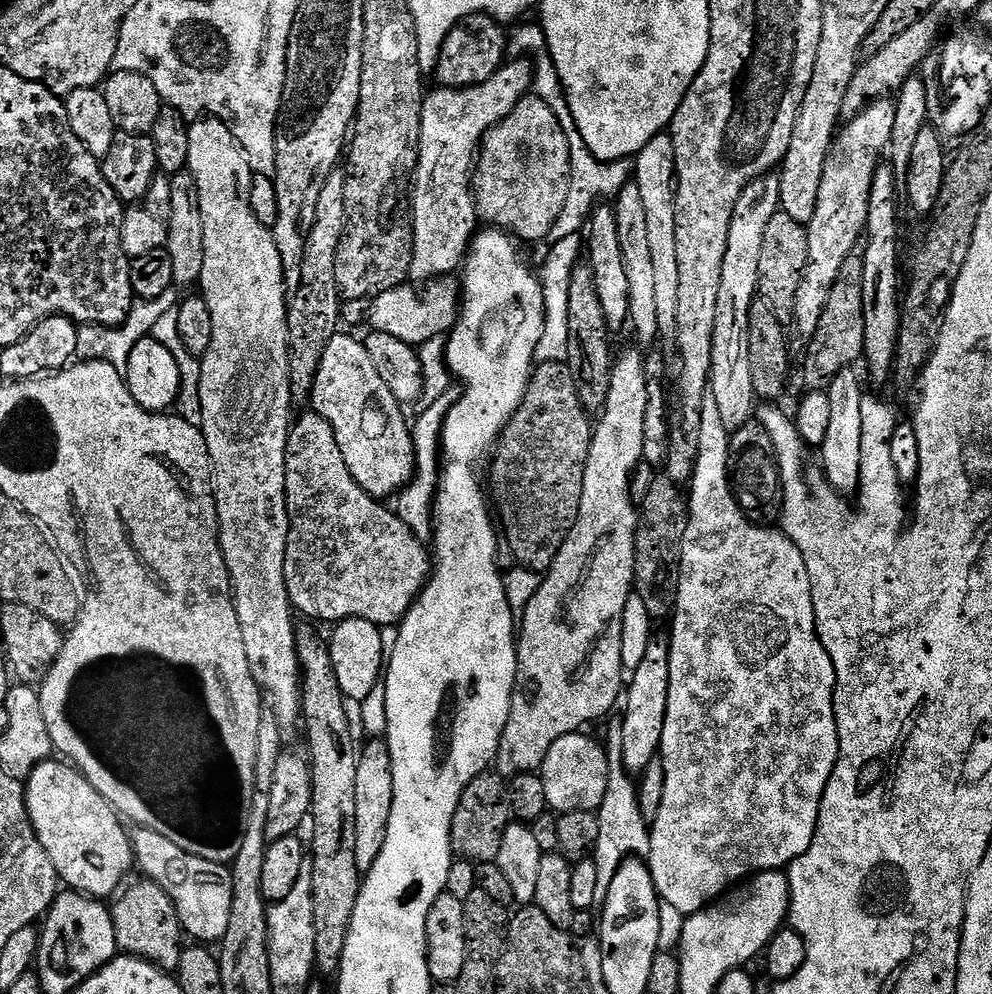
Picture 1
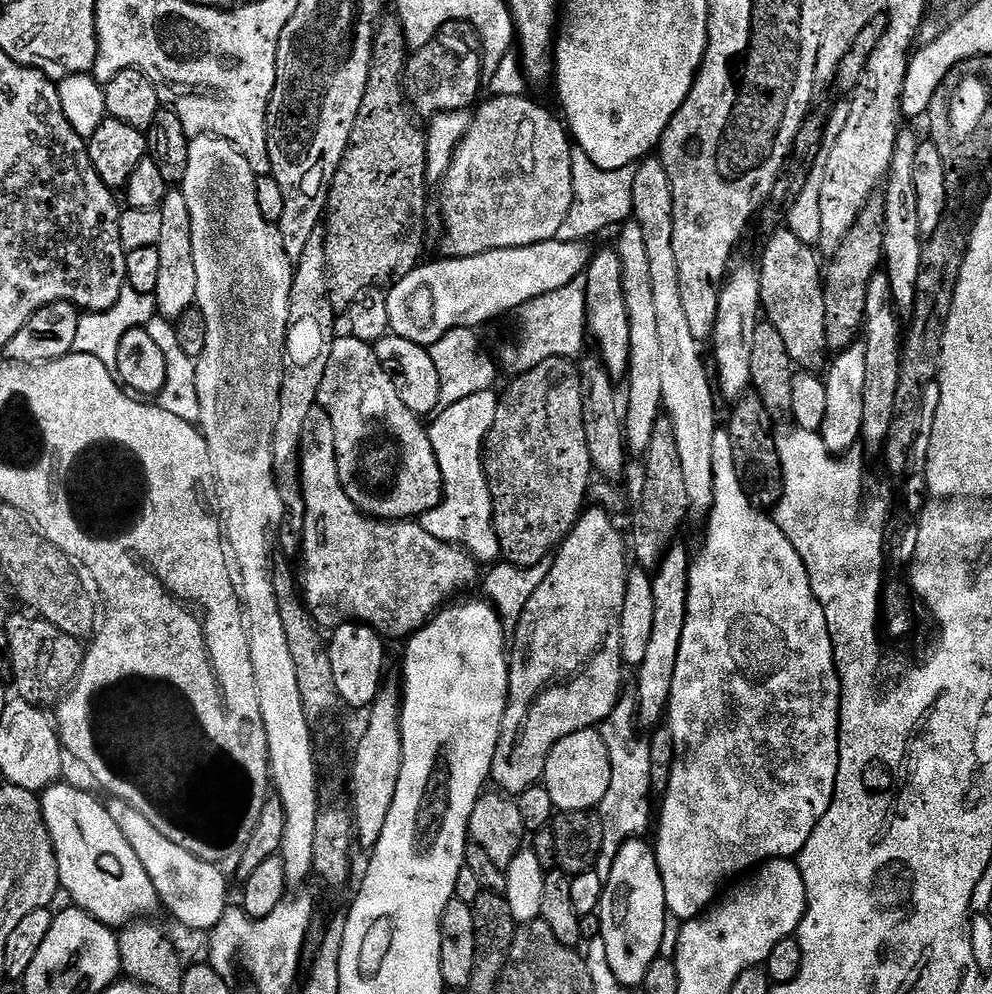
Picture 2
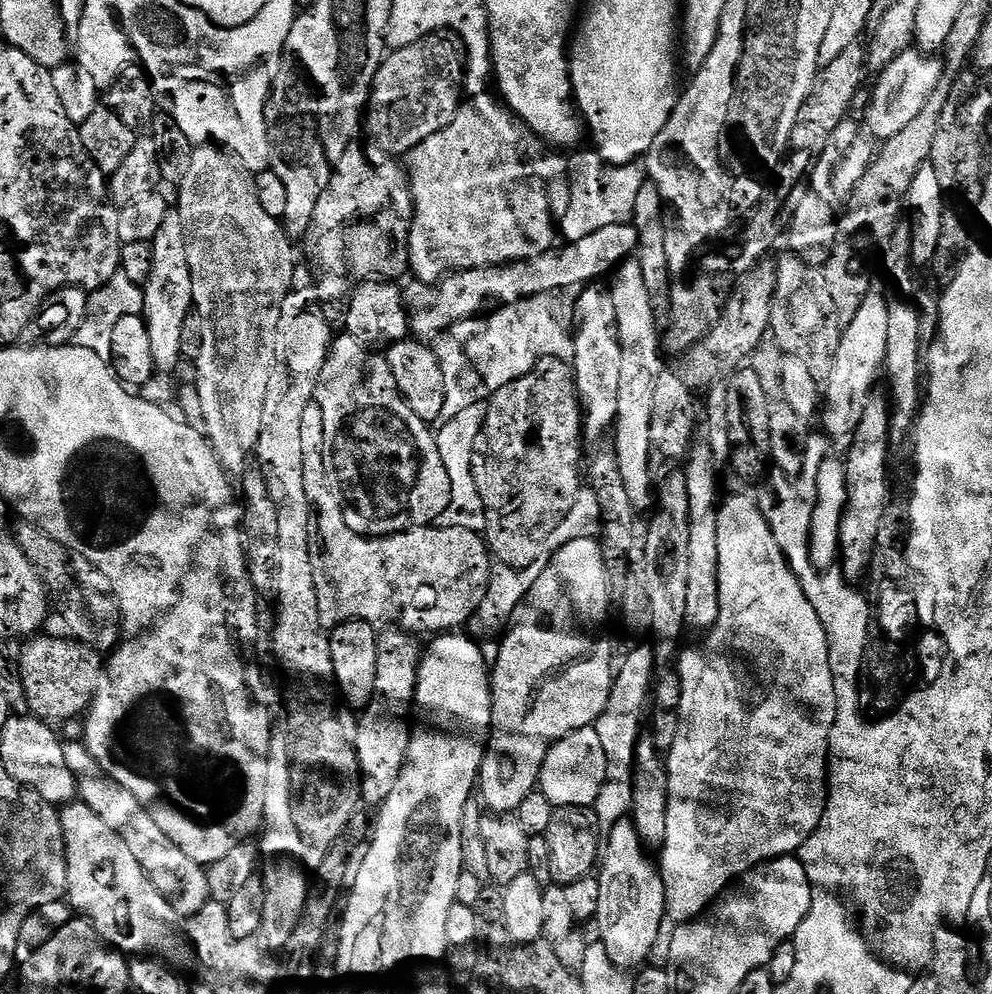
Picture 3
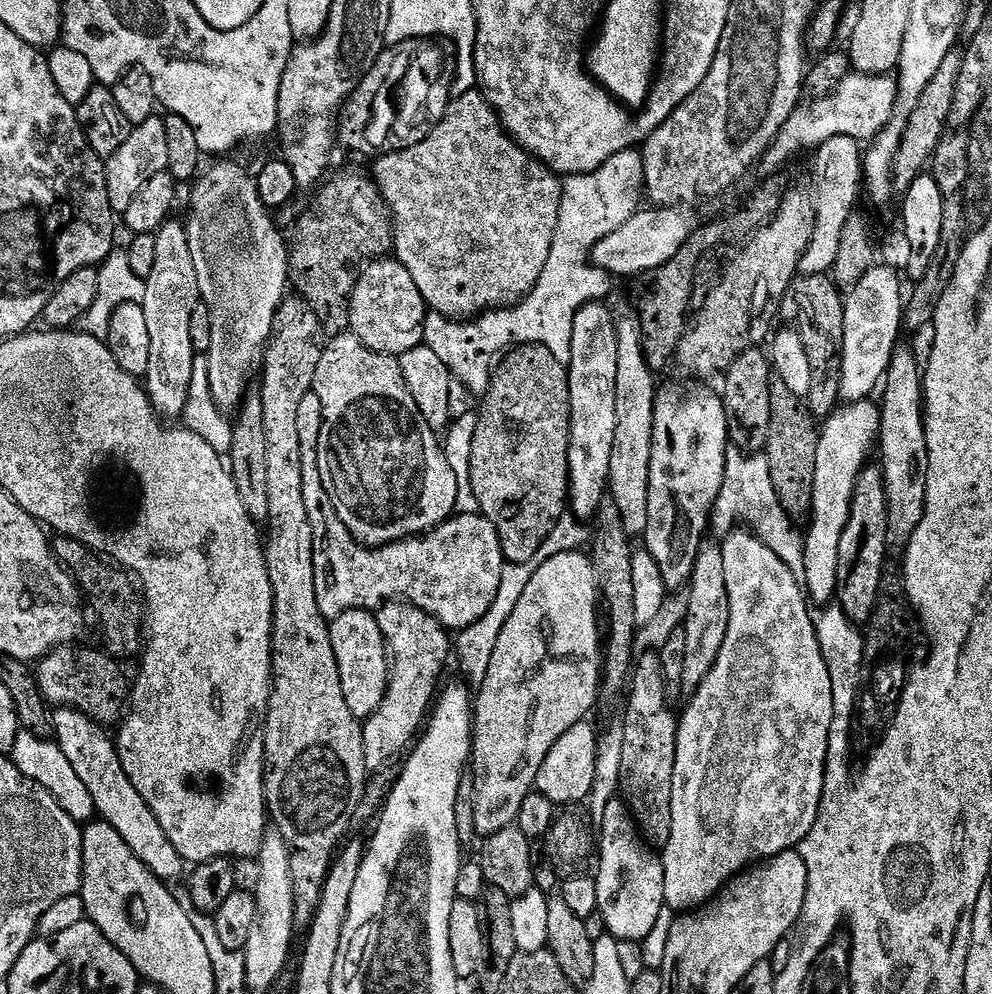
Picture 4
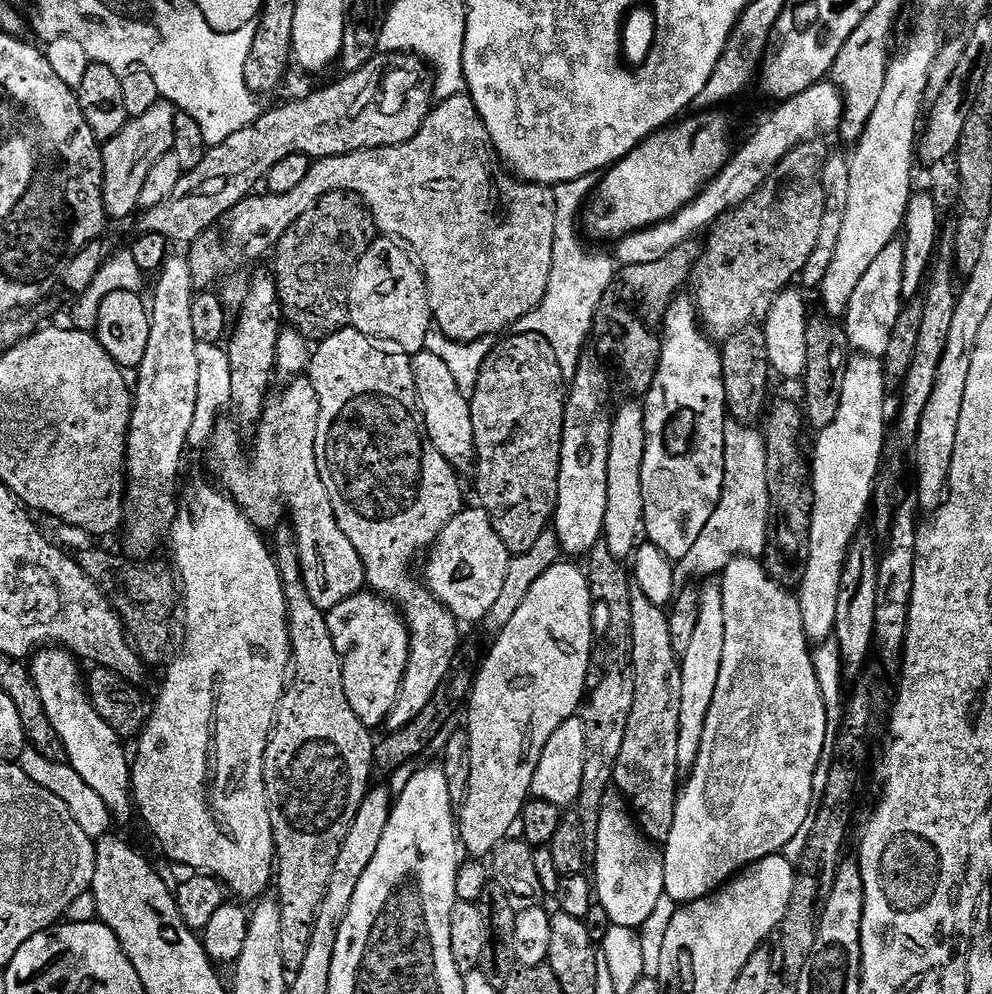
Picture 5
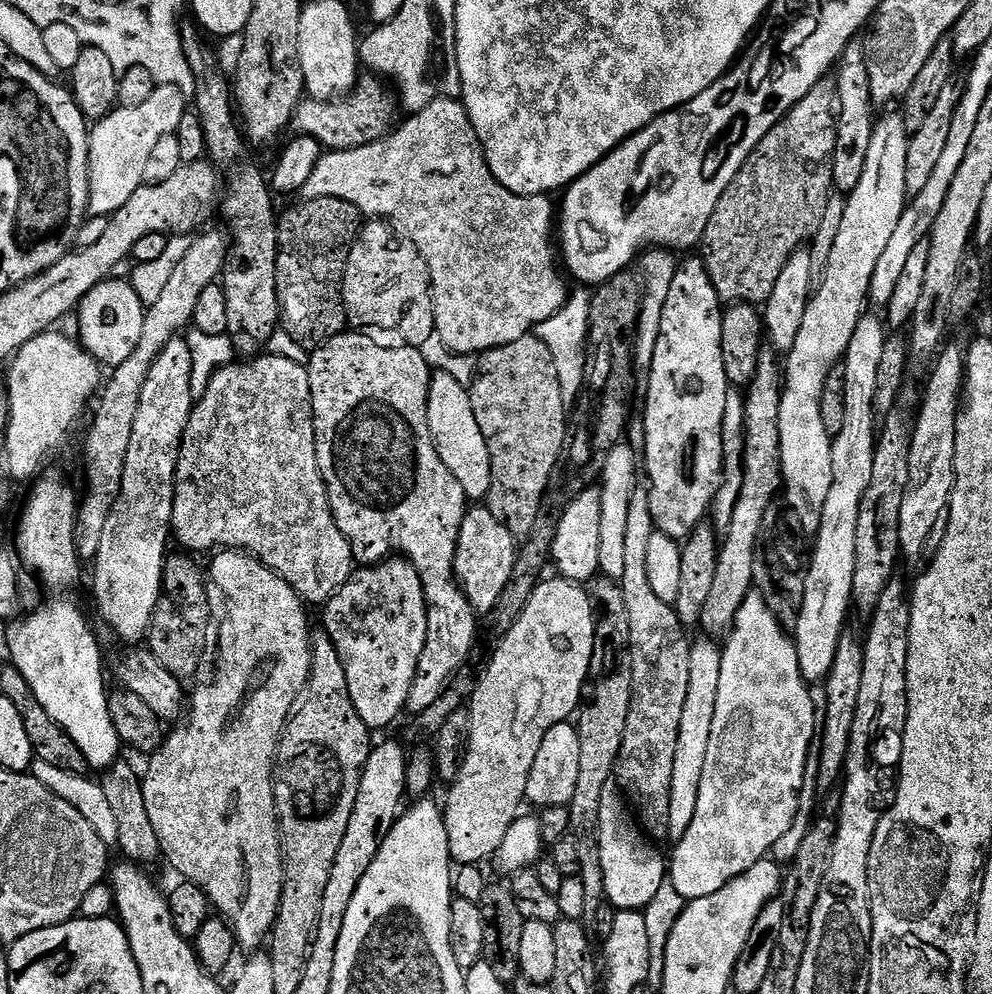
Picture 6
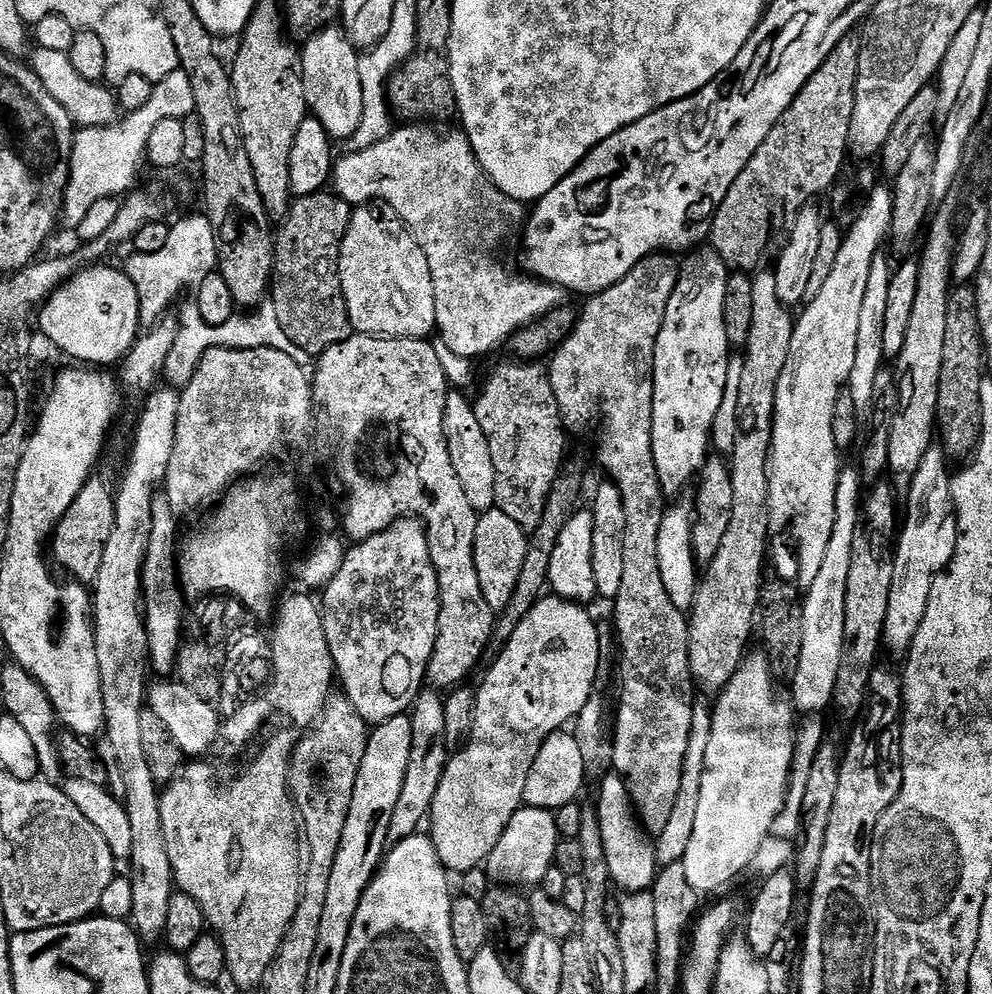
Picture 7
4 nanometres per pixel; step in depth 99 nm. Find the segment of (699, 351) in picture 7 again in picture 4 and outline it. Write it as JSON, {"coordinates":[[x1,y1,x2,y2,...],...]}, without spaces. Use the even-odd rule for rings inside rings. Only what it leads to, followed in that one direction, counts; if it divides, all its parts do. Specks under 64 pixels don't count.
{"coordinates":[[688,382,685,388,661,387,656,393,654,438,650,454,650,518,646,518,643,547,658,562,662,582,670,590,680,590,692,579,694,562,705,543,704,531,710,528,710,517,722,490,726,454,730,447,726,410,719,391,711,392,700,382]]}

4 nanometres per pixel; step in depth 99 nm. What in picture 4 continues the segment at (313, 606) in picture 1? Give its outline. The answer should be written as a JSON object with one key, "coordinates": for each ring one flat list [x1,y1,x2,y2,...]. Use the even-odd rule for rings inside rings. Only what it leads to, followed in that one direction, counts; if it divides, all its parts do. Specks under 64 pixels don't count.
{"coordinates":[[310,391,298,406,298,442,302,442,302,498,306,498,306,514,310,514,310,526,314,530,314,594,318,594,318,610,322,610,324,619,331,622,346,610,375,610,387,601,401,599,426,610,426,614,438,618,449,630,461,630,478,623,498,595,506,563,498,529,483,514,456,514,431,532,407,540,377,548,359,544,350,530,346,530,342,518,338,518,334,502,330,502,330,494,326,494,326,486,322,486,322,474,318,470,318,434,322,434,322,402,316,392]]}

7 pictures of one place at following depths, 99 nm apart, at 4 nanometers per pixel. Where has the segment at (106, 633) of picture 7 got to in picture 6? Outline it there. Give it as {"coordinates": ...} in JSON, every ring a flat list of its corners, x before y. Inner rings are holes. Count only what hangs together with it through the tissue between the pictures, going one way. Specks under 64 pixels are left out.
{"coordinates":[[177,338,172,340,166,346,166,350,162,350,162,354,158,354,158,358,150,366,150,374,146,374,146,386,142,386,142,398,140,399,140,405,138,406,138,414,134,414,134,434,130,434,130,450,126,450,126,466,124,467,124,473,122,474,122,490,120,491,120,496,116,500,115,506,112,508,112,513,110,514,110,519,106,522,106,530,102,534,102,542,98,545,98,554,94,561,94,567,96,567,96,573,92,576,92,592,96,595,96,608,100,611,100,616,105,620,106,623,112,627,112,632,120,640,125,640,128,646,136,646,141,643,147,637,148,630,152,626,152,615,156,612,156,608,160,604,160,598,162,593,165,591,164,587,164,562,168,559,170,555,170,549,168,549,168,540,170,544,170,537,172,536,172,515,174,514,174,490,176,489,176,467,178,466,178,454,180,453,180,443,184,440,184,431,186,430,186,422,190,418,192,413,192,406,194,403,194,397,192,394,192,356,190,346,188,345,187,339]]}

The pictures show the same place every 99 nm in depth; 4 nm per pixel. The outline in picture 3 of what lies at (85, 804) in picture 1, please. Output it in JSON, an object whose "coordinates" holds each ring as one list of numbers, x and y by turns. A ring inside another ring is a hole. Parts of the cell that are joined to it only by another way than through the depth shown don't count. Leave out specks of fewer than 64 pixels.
{"coordinates":[[82,802,63,805,60,821,68,855,66,899,100,933,100,939,121,953,163,958,172,966,191,961,194,952,182,931,181,917,150,882,146,870,138,866,138,858,134,858,120,835]]}

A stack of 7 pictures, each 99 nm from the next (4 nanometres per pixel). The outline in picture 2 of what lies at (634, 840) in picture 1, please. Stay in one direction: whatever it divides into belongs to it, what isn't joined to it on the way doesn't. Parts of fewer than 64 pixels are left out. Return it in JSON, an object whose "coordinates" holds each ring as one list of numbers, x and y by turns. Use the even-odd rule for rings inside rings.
{"coordinates":[[632,694,621,695,618,703,615,704,614,710,604,719,603,723,598,726,598,731,603,742,606,744,607,753,610,756,611,780,606,795,602,798,598,809,600,821,603,824,603,846,599,858,596,859,595,871,598,878,606,882,610,878,610,871,613,869,613,860,625,840,643,837,650,822,650,804,648,798,652,796,651,776,650,776,650,744,647,739,640,740,636,734,638,729,638,717,636,714,636,697]]}

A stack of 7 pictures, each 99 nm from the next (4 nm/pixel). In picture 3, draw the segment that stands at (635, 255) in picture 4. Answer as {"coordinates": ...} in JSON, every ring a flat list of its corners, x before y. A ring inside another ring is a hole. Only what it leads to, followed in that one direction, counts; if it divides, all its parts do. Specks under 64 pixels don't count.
{"coordinates":[[627,223,603,224,601,228,594,230,594,234,586,234,586,238,578,238,563,246,565,248,553,247,552,251,543,252,538,258,519,260,517,264,494,264,490,268,449,272,443,280,434,284,412,282,409,288,403,289,409,329,417,337,433,338,440,333,447,333,453,324,491,313,503,305,513,304,542,292,559,292,563,288,587,286,604,278,600,276,607,277,619,268,637,251,638,243,635,227]]}

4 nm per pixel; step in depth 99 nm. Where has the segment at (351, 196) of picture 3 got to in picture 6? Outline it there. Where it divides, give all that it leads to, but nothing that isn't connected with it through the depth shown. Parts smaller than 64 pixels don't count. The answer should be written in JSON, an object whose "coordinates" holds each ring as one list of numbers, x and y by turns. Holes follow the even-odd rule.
{"coordinates":[[314,198,300,200,293,208,283,209,278,220,278,298,283,331,302,347,315,350,330,338,340,335,349,327,348,311,344,305,344,275,350,250,362,227,362,214,358,206,342,198]]}

